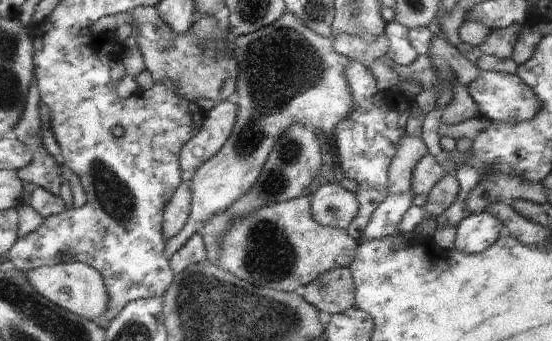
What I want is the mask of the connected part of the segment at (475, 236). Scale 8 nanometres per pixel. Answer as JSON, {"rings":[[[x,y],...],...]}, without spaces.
{"rings":[[[489,210],[467,214],[456,226],[454,248],[467,254],[479,254],[504,232],[502,222]]]}

